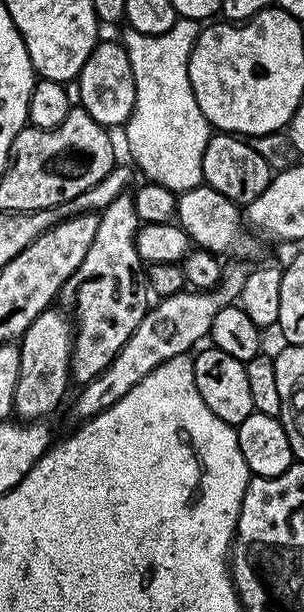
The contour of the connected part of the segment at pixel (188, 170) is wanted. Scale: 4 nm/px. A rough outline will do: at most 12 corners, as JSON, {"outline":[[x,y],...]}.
{"outline":[[200,22],[125,38],[130,160],[176,195],[213,136],[189,83]]}

